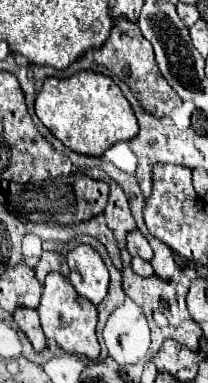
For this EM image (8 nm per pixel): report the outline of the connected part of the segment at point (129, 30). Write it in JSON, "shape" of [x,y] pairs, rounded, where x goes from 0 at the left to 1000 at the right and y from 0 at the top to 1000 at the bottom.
{"shape":[[[606,50],[548,60],[510,112],[490,123],[452,128],[452,159],[471,170],[500,170],[567,206],[587,206],[625,227],[625,238],[644,243],[663,269],[712,295],[731,295],[750,305],[808,305],[827,295],[827,285],[875,269],[875,258],[846,248],[846,238],[779,201],[779,191],[769,191],[769,180],[750,170],[750,154],[740,154],[731,117],[683,97],[654,60],[625,60]]]}

